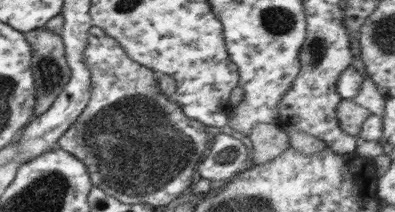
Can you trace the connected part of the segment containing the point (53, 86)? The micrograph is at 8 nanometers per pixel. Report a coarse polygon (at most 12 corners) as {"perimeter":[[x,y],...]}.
{"perimeter":[[60,33],[23,34],[32,46],[34,117],[42,115],[69,82]]}

